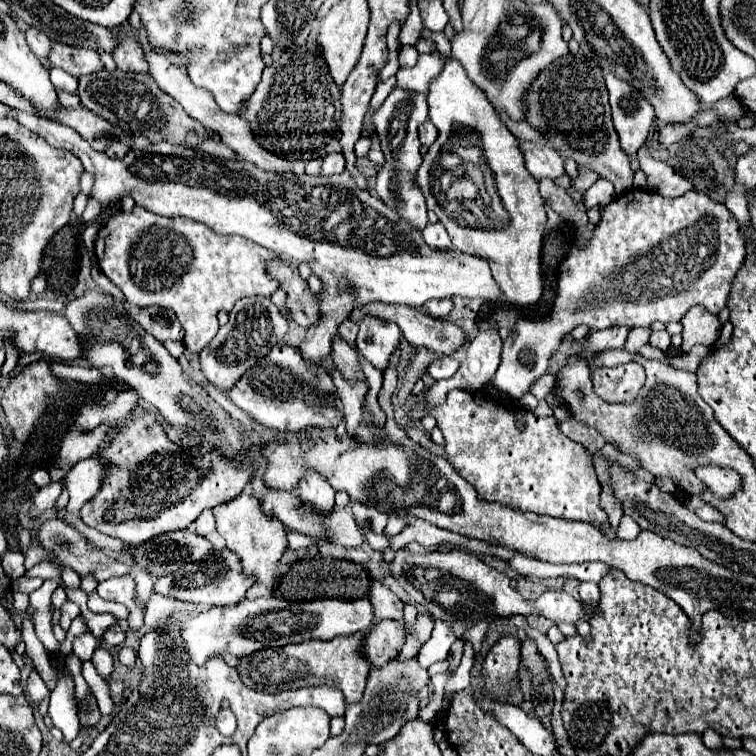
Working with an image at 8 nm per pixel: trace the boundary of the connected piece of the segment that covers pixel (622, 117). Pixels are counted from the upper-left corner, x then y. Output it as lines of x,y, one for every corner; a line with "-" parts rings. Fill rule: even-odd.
612,73
604,77
610,93
612,121
620,139
620,147
624,149
624,153
634,157
650,133
650,125
654,121
654,109
626,81
618,79

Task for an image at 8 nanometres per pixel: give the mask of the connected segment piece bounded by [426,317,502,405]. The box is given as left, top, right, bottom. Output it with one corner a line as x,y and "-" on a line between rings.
492,317
492,327
488,331
480,331
470,341
466,349
466,359
462,361
460,369
450,379
436,381
426,391
428,405
444,403
446,393
450,393
452,389
476,391
488,385
500,365
500,353
502,353
502,339
498,335
498,323

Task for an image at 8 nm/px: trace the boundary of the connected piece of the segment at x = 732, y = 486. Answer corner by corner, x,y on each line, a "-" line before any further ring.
699,467
696,476
716,495
716,497
732,497
740,489
740,475
734,469
724,467

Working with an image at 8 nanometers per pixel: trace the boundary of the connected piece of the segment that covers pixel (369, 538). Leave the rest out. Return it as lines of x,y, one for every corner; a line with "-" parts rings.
366,531
364,535
366,535
366,543
368,543
372,549
376,549
376,551
382,551
382,549
386,549
386,547
388,547
388,539
386,539
384,535
370,533
370,531

